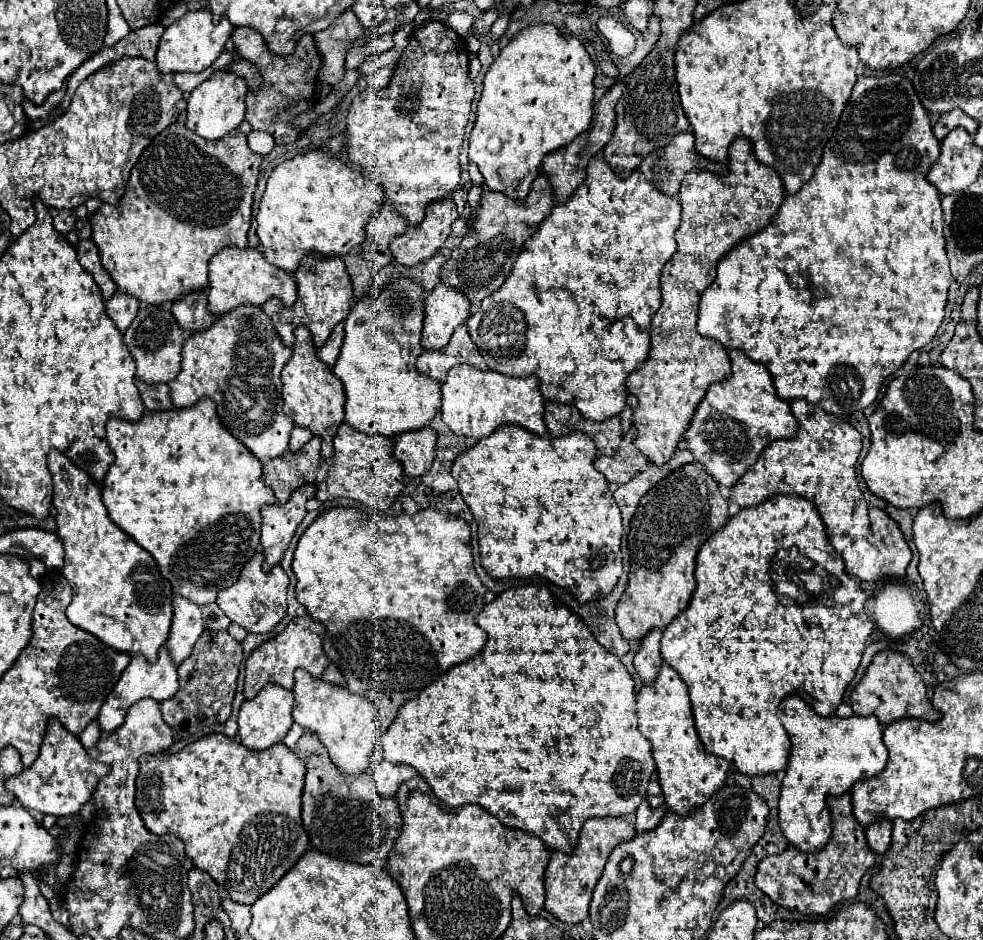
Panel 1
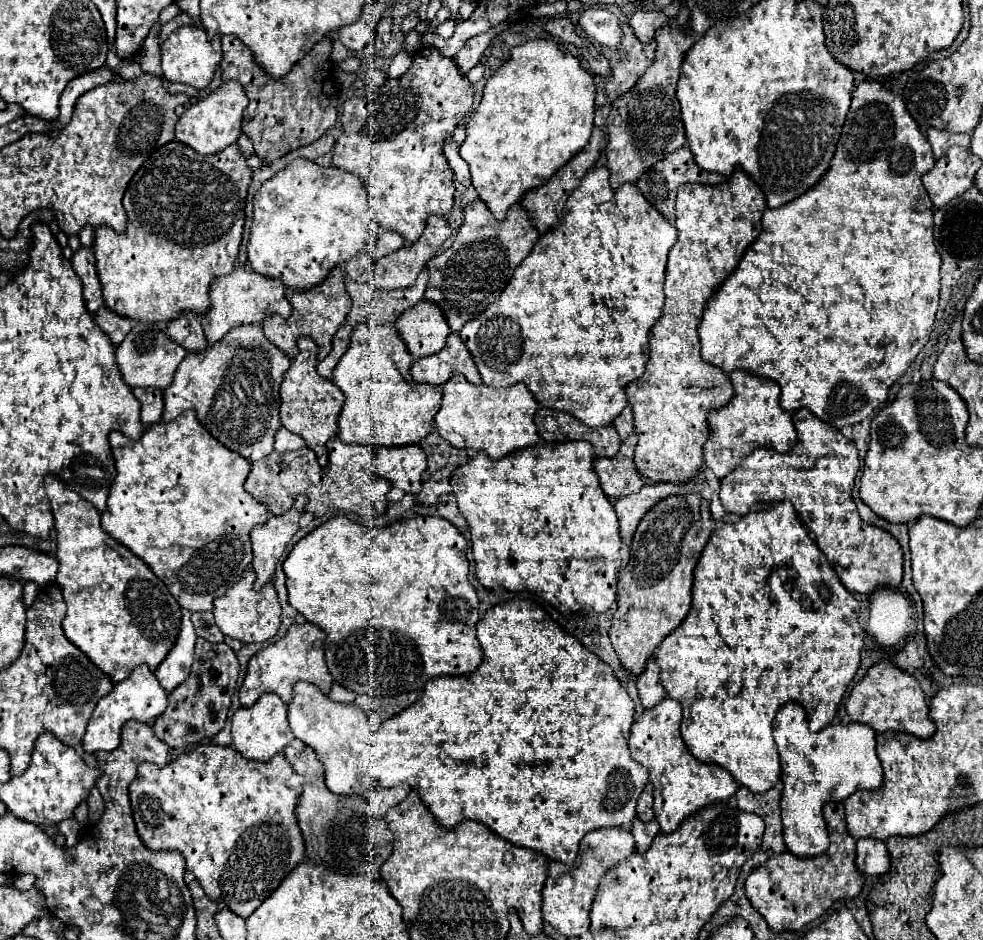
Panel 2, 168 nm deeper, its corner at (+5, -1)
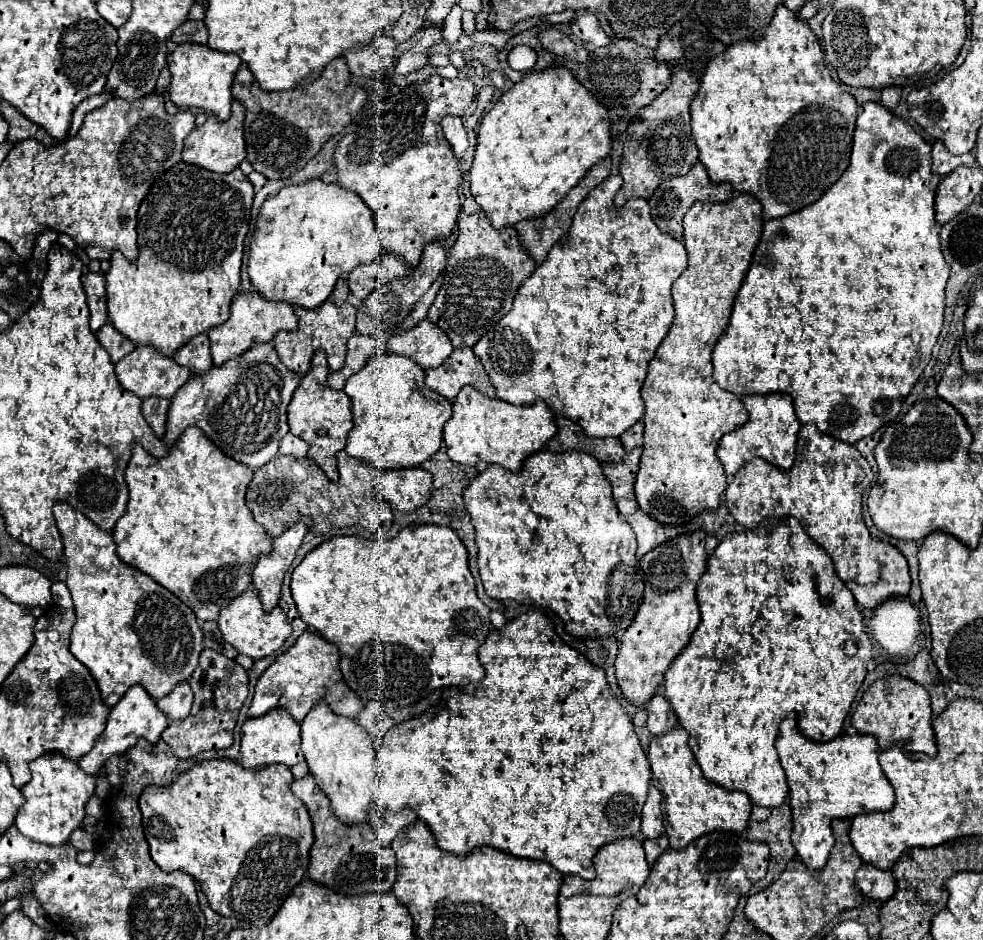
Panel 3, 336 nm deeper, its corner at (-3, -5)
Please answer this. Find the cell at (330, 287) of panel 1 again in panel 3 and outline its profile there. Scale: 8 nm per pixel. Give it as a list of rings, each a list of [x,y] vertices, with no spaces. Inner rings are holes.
[[[340,278],[336,282],[336,288],[334,292],[330,294],[330,298],[318,306],[316,310],[314,308],[294,308],[296,316],[298,316],[298,330],[294,332],[288,332],[288,330],[282,330],[280,334],[274,336],[272,344],[280,356],[280,360],[284,362],[284,366],[288,366],[290,370],[298,372],[298,374],[306,374],[308,368],[310,368],[310,358],[314,354],[314,350],[318,348],[324,348],[326,350],[326,356],[328,356],[328,366],[330,370],[340,370],[342,364],[344,364],[344,354],[346,354],[346,342],[348,338],[354,334],[354,324],[356,324],[356,308],[348,302],[348,284],[344,278]]]

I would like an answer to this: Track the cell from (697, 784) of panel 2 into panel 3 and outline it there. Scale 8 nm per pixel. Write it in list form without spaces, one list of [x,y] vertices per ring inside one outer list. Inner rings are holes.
[[[674,726],[668,734],[652,738],[648,746],[648,762],[652,766],[652,784],[664,798],[664,830],[670,840],[670,848],[682,850],[692,840],[714,830],[742,832],[748,824],[752,802],[748,794],[740,790],[724,790],[714,782],[708,782],[688,748],[688,732]]]

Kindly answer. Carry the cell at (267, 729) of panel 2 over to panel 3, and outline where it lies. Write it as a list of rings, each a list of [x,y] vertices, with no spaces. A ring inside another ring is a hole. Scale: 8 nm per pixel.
[[[270,710],[268,714],[260,718],[246,718],[242,724],[242,748],[240,748],[240,764],[244,768],[258,768],[266,764],[286,764],[294,766],[300,760],[304,760],[304,754],[300,750],[300,724],[288,714],[288,710]]]

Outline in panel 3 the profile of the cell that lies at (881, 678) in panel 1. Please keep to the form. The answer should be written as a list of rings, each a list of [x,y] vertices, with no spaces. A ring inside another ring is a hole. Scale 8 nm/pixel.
[[[892,674],[876,680],[862,696],[852,714],[852,726],[860,730],[860,734],[872,734],[878,740],[878,746],[902,746],[908,752],[924,752],[934,756],[938,752],[936,736],[932,730],[932,706],[930,694],[918,682]]]

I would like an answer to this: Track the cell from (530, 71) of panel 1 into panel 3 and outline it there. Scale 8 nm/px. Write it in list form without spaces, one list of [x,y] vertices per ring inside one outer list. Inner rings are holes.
[[[558,64],[540,72],[530,72],[502,94],[482,118],[470,168],[470,192],[494,228],[514,226],[520,220],[550,212],[588,172],[588,166],[594,166],[610,154],[610,142],[610,118],[606,106],[596,102],[592,92],[586,90],[566,66]]]

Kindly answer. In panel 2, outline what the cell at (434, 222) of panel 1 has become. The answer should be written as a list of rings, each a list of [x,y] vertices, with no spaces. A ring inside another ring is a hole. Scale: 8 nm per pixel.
[[[440,216],[428,218],[426,228],[424,228],[424,234],[420,236],[420,240],[416,240],[412,246],[404,246],[404,248],[396,250],[396,254],[388,254],[388,256],[380,258],[380,262],[376,262],[376,266],[374,266],[374,276],[372,276],[370,286],[378,288],[378,290],[410,288],[410,286],[416,282],[418,274],[426,268],[426,262],[438,254],[438,250],[442,248],[444,240],[448,240],[450,236],[452,236],[452,228],[446,224],[444,218],[440,218]]]

